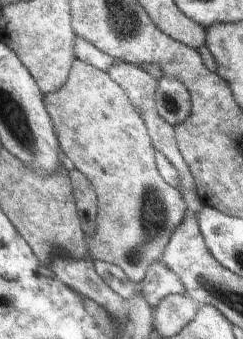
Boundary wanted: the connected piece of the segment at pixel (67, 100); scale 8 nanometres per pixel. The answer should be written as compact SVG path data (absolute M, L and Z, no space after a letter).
M76 59L66 83L58 91L46 94L43 101L61 153L70 167L80 171L90 181L97 196L96 233L92 237L86 236L90 258L116 265L130 283L140 285L148 265L161 261L170 235L189 215L186 201L178 191L178 171L162 153L153 149L140 115L130 105L126 93L106 72Z

